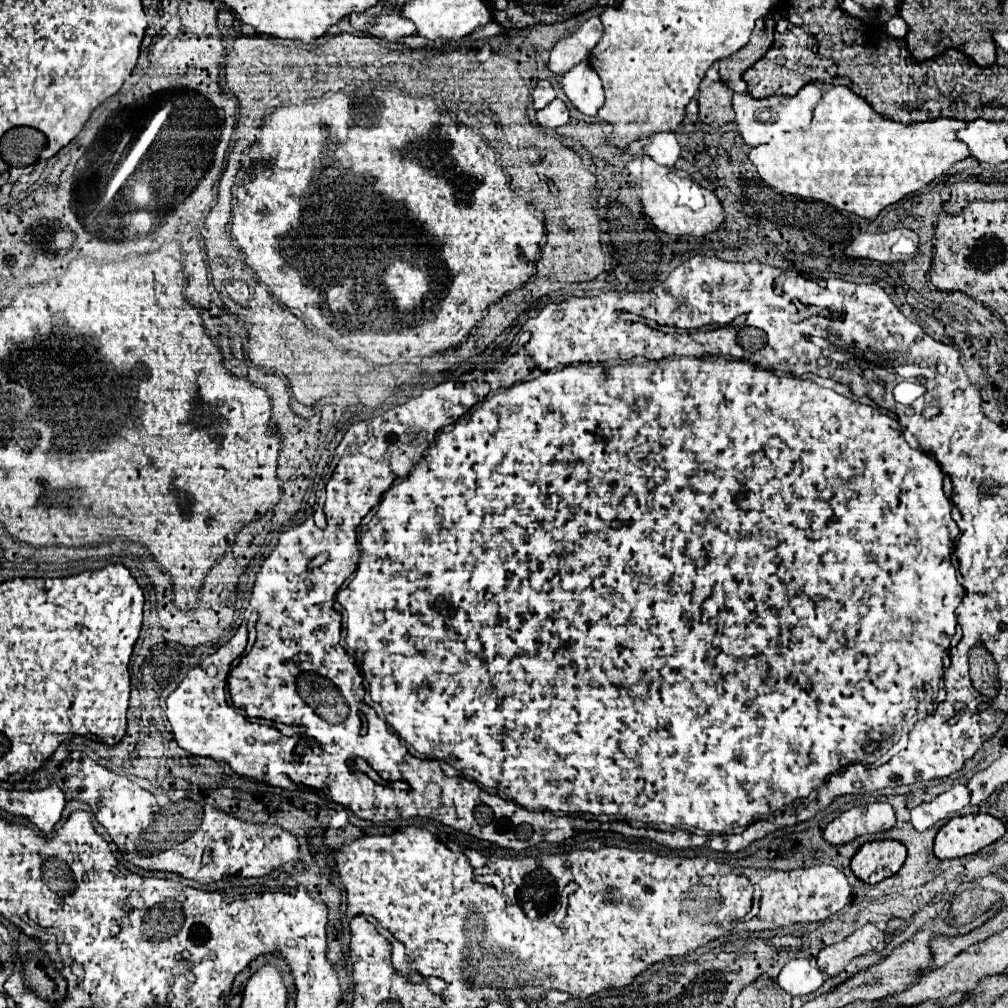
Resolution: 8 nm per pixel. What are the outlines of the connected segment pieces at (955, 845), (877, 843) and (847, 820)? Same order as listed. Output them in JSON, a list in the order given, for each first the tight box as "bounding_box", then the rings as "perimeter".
[{"bounding_box":[934,814,1004,860],"perimeter":[[[968,814],[950,818],[936,834],[934,854],[940,860],[962,858],[982,850],[1004,836],[1002,820],[990,814]]]},{"bounding_box":[852,840,906,884],"perimeter":[[[874,840],[866,842],[852,856],[852,872],[868,884],[882,882],[896,874],[906,860],[906,846],[898,840]]]},{"bounding_box":[824,802,896,844],"perimeter":[[[872,802],[842,812],[824,828],[824,840],[830,844],[846,844],[862,834],[876,834],[896,824],[894,808],[888,802]]]}]

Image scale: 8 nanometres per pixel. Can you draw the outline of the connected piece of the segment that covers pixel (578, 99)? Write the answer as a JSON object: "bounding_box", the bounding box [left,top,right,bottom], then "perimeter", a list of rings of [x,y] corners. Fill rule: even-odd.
{"bounding_box":[562,60,604,116],"perimeter":[[[588,60],[570,68],[562,78],[562,88],[570,102],[586,116],[596,116],[604,104],[604,88]]]}

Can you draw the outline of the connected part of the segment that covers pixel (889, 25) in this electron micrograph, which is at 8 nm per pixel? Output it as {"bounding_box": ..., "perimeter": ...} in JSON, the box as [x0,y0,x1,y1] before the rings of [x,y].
{"bounding_box":[884,16,906,38],"perimeter":[[[892,16],[886,24],[884,24],[884,34],[892,36],[892,38],[904,38],[906,36],[906,22],[900,16]]]}

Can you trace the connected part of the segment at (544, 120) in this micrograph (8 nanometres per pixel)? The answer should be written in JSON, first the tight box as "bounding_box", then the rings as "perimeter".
{"bounding_box":[536,98,570,130],"perimeter":[[[554,98],[546,108],[538,110],[536,118],[538,118],[540,126],[546,126],[546,128],[554,130],[556,126],[562,126],[562,124],[566,124],[570,120],[568,106],[560,98]]]}

